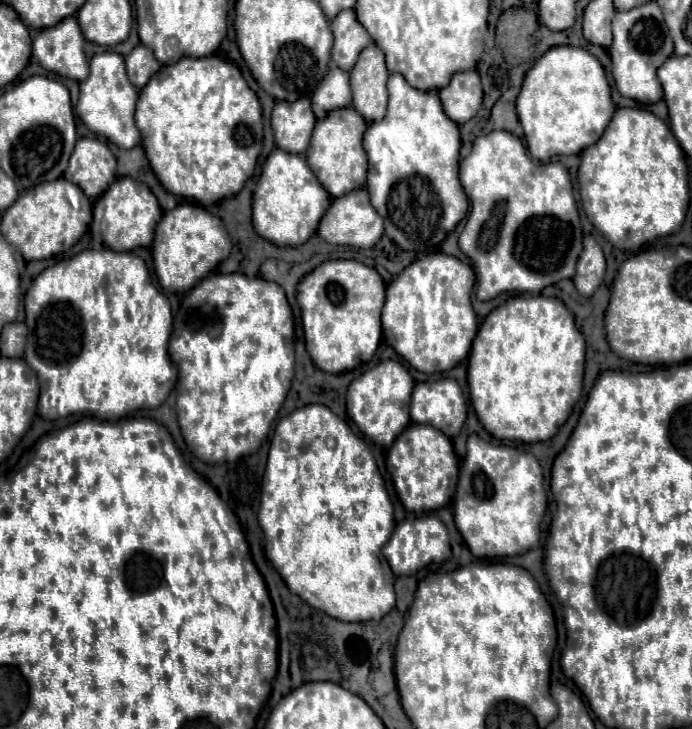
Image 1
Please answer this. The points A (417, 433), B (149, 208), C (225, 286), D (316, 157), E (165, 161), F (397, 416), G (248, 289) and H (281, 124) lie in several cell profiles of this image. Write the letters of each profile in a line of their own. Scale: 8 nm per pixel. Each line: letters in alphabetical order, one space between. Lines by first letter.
A
B
C G
D
E
F
H

